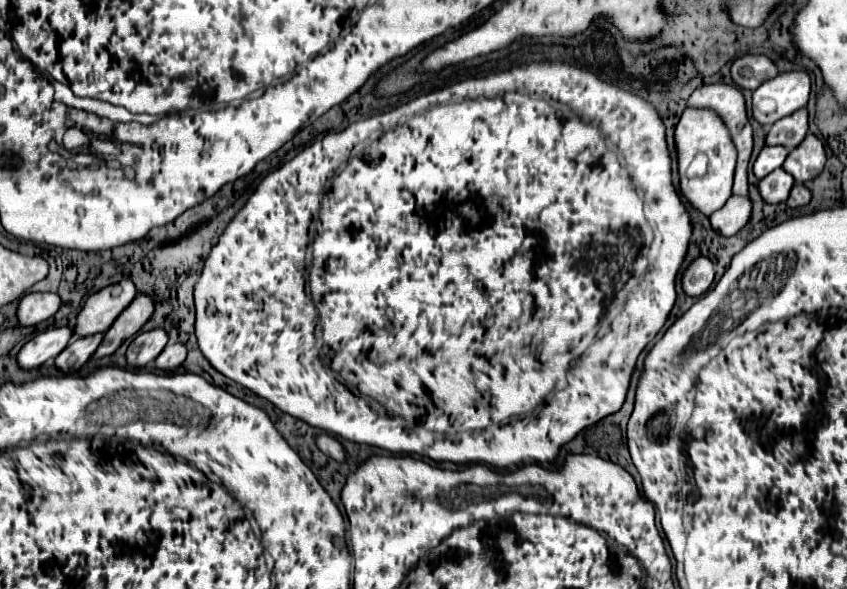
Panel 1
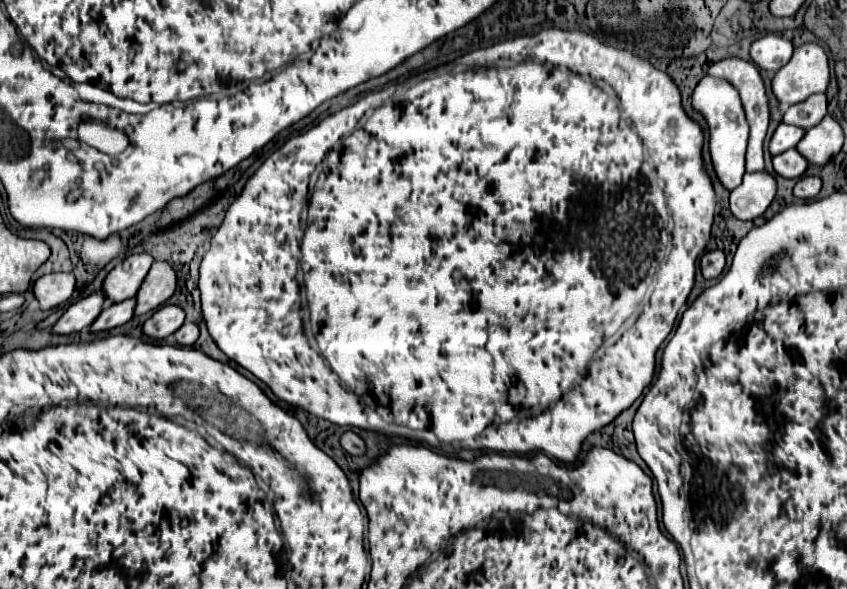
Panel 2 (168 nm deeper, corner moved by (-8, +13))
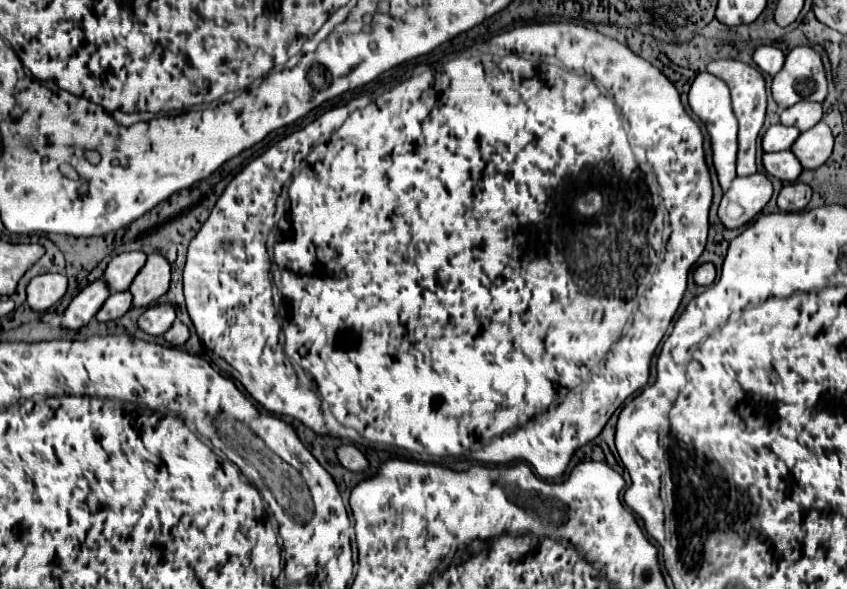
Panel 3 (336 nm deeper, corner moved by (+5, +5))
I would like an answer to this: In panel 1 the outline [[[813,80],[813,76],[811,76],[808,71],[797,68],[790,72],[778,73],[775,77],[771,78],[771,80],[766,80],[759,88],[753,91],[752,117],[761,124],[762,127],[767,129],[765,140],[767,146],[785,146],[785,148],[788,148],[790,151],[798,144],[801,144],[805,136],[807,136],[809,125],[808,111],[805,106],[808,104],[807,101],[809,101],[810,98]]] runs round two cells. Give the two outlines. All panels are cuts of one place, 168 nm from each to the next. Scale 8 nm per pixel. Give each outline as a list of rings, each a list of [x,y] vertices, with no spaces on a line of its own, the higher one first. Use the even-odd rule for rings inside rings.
[[[802,68],[778,73],[766,80],[752,93],[752,117],[767,129],[777,120],[804,108],[813,80],[813,76]]]
[[[804,107],[768,127],[765,144],[767,146],[785,146],[790,151],[801,144],[808,134],[808,127],[808,111]]]

